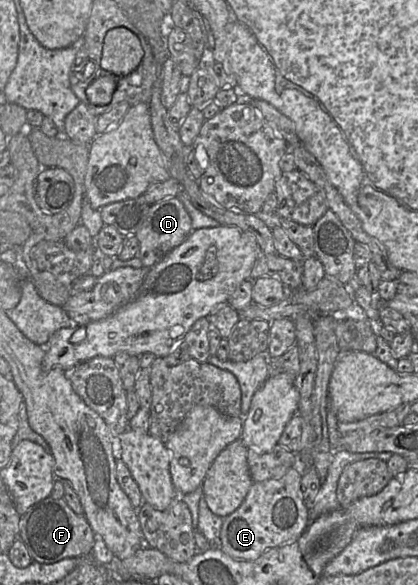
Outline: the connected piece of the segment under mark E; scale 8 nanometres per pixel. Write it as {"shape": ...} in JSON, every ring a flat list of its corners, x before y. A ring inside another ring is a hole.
{"shape":[[294,466,280,479,252,482,243,503,223,519,220,548,229,556,255,560,265,551,296,541,309,526,309,510,303,501,301,467]]}

